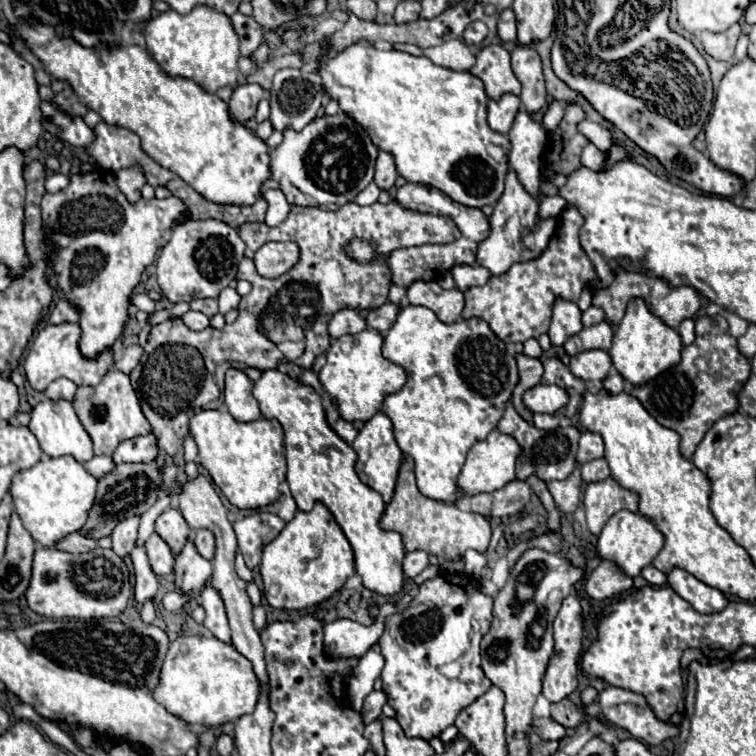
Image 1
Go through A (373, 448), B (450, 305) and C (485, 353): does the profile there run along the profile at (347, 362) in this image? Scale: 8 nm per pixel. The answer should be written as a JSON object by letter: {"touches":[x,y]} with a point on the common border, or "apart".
{"A":{"touches":[371,417]},"B":"apart","C":{"touches":[394,363]}}

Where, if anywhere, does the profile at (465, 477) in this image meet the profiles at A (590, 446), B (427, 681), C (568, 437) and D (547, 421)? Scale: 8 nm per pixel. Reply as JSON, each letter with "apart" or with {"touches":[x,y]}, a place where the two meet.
{"A":"apart","B":"apart","C":{"touches":[516,443]},"D":"apart"}

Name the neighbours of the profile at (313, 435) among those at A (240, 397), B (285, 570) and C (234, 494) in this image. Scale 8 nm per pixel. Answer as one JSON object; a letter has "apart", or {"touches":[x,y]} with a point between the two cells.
{"A":{"touches":[256,400]},"B":{"touches":[338,525]},"C":{"touches":[283,441]}}

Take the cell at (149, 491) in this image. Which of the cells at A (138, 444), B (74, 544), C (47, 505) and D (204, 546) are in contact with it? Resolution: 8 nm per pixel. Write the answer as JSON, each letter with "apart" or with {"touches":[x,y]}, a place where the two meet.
{"A":{"touches":[135,462]},"B":{"touches":[87,536]},"C":{"touches":[92,504]},"D":"apart"}

